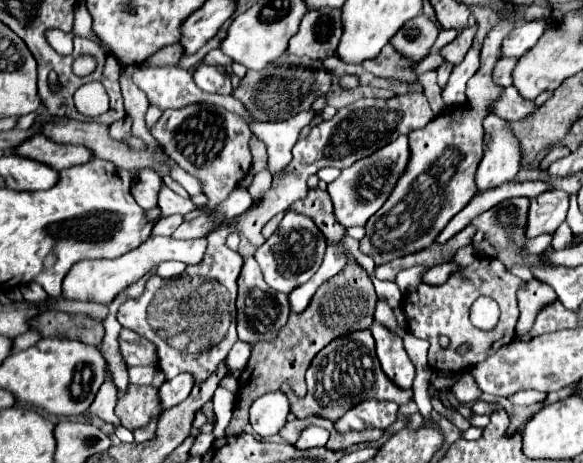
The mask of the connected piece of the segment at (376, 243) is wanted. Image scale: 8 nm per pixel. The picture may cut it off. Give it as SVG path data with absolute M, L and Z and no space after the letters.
M500 19L488 31L480 53L480 69L468 81L466 87L466 103L446 107L424 129L416 129L408 135L408 165L400 175L396 187L392 189L388 201L368 219L366 235L360 241L362 253L370 255L376 261L376 265L430 247L438 233L446 227L446 223L458 211L462 211L474 195L478 195L474 175L484 155L482 121L492 111L492 105L500 99L502 93L502 87L496 85L492 79L492 71L496 61L500 59L502 41L508 37L512 29L512 21Z

